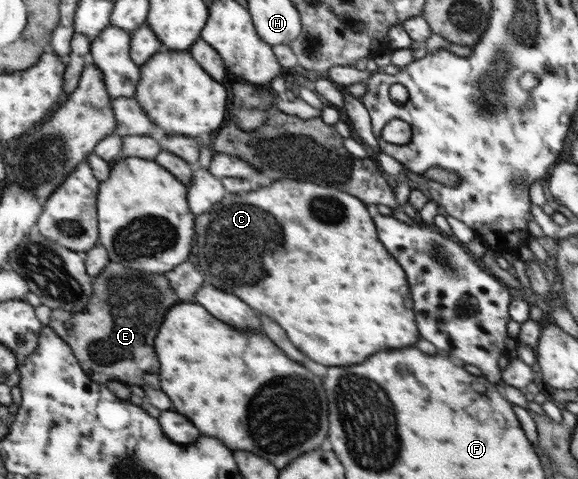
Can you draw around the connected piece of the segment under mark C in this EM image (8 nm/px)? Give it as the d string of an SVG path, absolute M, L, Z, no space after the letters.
M272 182L242 196L228 194L220 206L196 218L196 236L192 260L202 256L202 270L212 276L210 284L220 286L220 290L232 290L238 298L260 298L244 302L272 318L286 332L288 340L318 364L358 364L378 350L404 348L418 338L404 272L378 242L370 214L354 196L308 182Z

